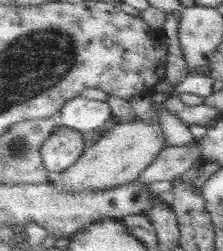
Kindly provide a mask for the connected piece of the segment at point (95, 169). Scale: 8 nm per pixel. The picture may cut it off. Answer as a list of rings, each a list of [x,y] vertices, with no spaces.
[[[140,118],[125,123],[118,122],[108,131],[104,131],[99,140],[88,145],[77,164],[60,173],[54,181],[48,180],[48,184],[56,192],[68,196],[80,192],[108,191],[134,183],[157,160],[166,147],[165,144],[166,137],[160,124],[148,124]]]

